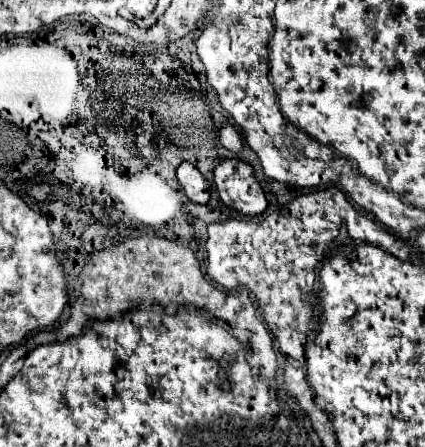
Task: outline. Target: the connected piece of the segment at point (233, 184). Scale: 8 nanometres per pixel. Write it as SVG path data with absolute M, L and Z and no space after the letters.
M226 159L214 169L214 187L220 201L242 215L260 215L268 205L252 167L238 159Z

